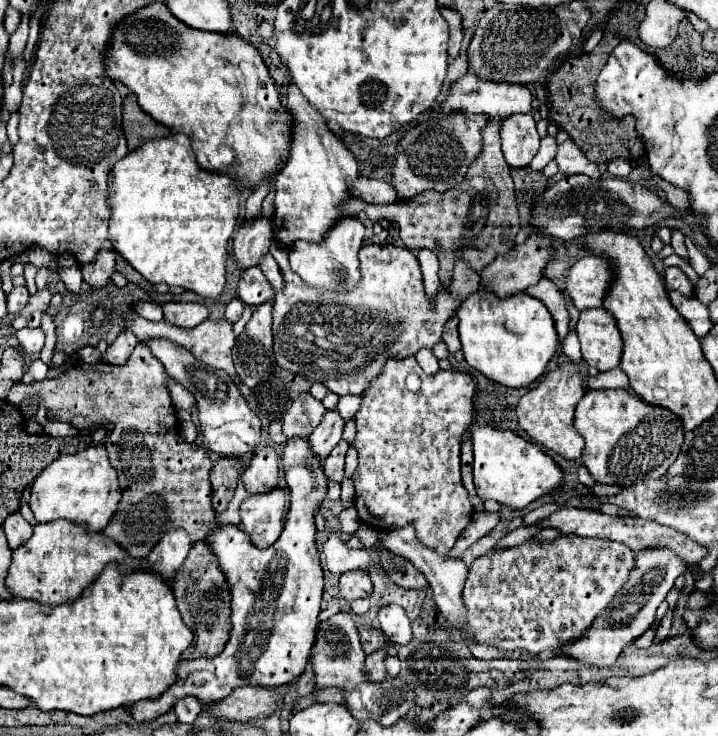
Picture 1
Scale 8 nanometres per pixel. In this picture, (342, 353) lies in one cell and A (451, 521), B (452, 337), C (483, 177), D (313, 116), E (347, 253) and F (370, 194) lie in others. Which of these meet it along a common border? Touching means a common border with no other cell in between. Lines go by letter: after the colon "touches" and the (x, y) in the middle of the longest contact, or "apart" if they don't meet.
A: touches (384, 367)
B: touches (444, 325)
C: touches (406, 247)
D: touches (280, 244)
E: touches (325, 289)
F: apart

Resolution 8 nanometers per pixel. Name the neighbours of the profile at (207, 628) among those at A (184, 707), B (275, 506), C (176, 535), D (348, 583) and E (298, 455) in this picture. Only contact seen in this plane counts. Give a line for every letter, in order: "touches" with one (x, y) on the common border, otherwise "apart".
A: apart
B: apart
C: touches (183, 562)
D: apart
E: touches (230, 601)

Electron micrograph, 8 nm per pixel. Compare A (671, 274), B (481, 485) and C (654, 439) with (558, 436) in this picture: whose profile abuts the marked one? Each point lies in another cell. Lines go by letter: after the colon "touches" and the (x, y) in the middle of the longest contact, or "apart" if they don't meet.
A: apart
B: touches (532, 441)
C: touches (576, 428)

